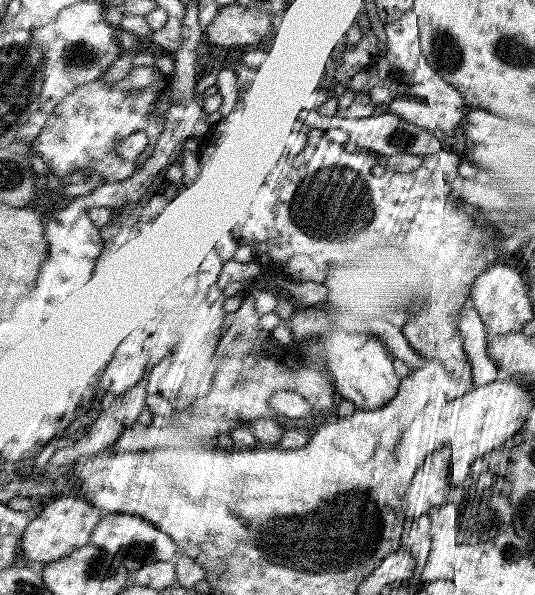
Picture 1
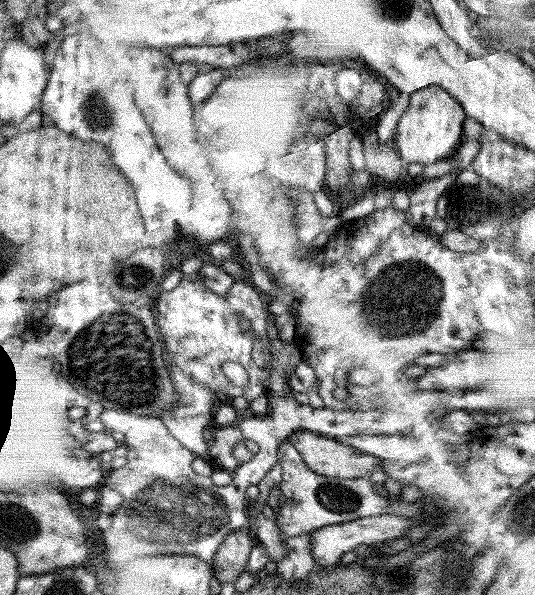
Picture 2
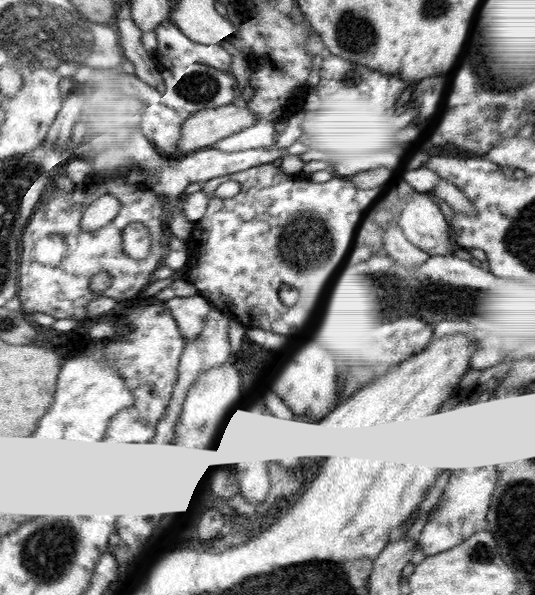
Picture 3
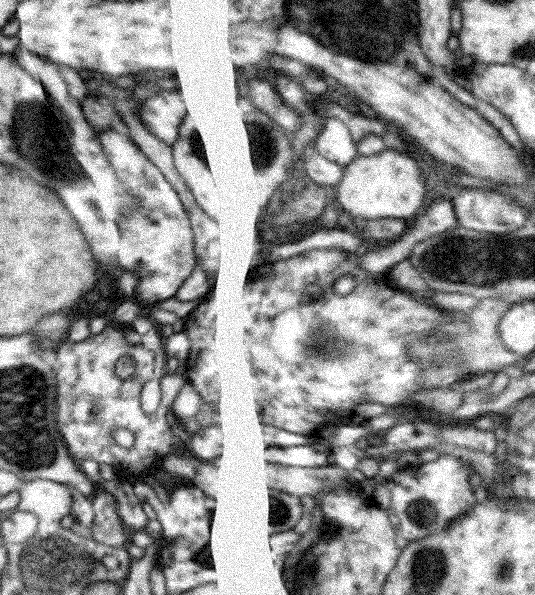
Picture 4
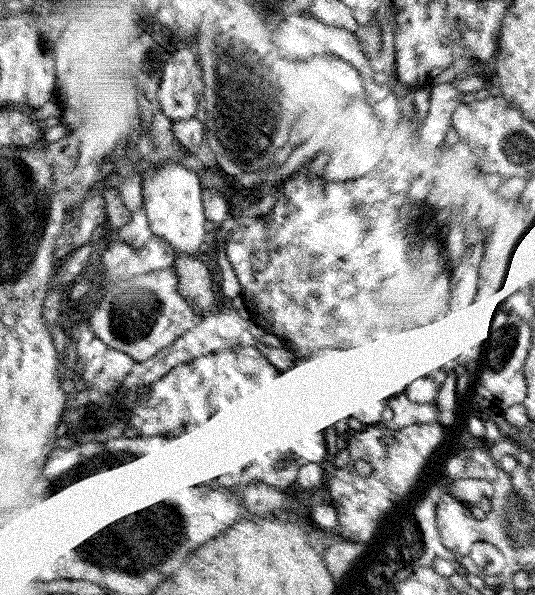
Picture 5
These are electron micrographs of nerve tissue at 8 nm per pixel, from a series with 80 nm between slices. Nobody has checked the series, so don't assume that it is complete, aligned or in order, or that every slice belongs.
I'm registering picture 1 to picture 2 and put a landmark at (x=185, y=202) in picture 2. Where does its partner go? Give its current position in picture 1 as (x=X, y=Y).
(x=88, y=271)

